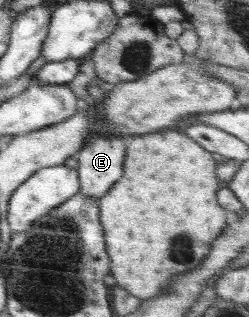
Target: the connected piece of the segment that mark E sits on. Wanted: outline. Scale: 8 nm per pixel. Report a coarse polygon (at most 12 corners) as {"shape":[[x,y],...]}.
{"shape":[[89,139],[77,152],[84,197],[98,200],[123,176],[126,140]]}

